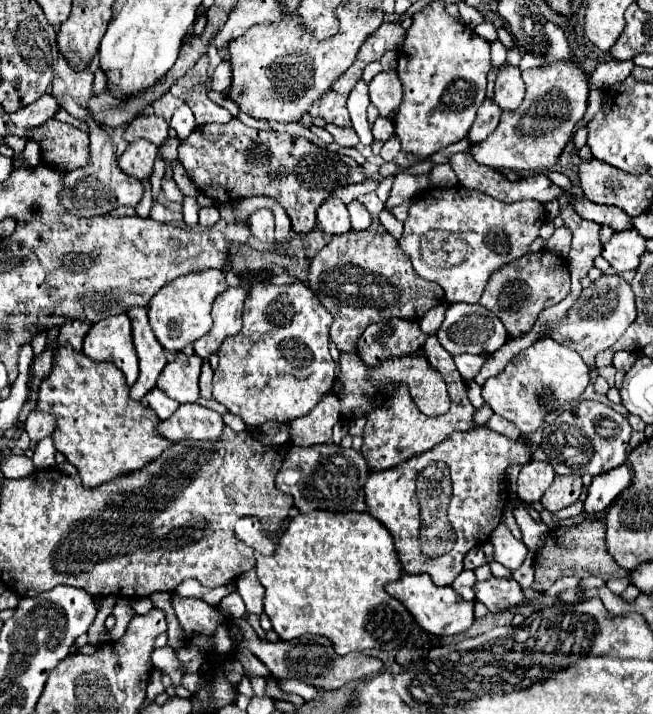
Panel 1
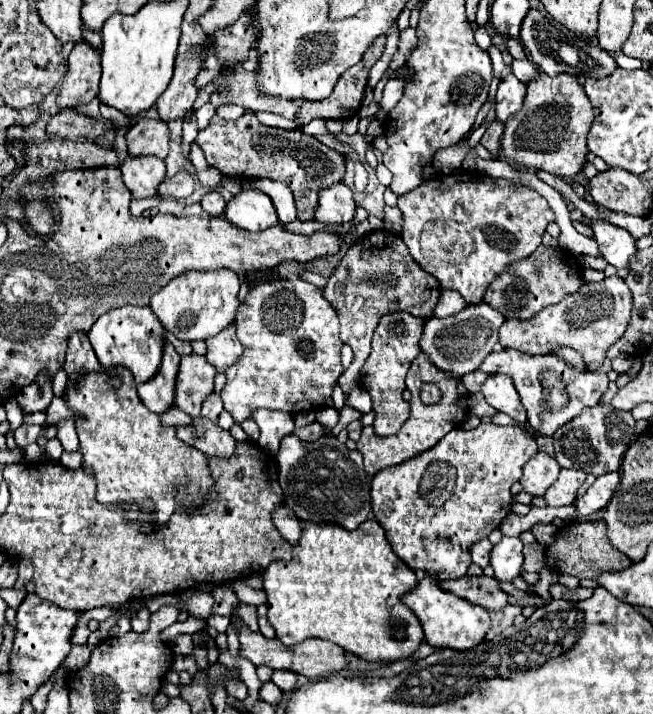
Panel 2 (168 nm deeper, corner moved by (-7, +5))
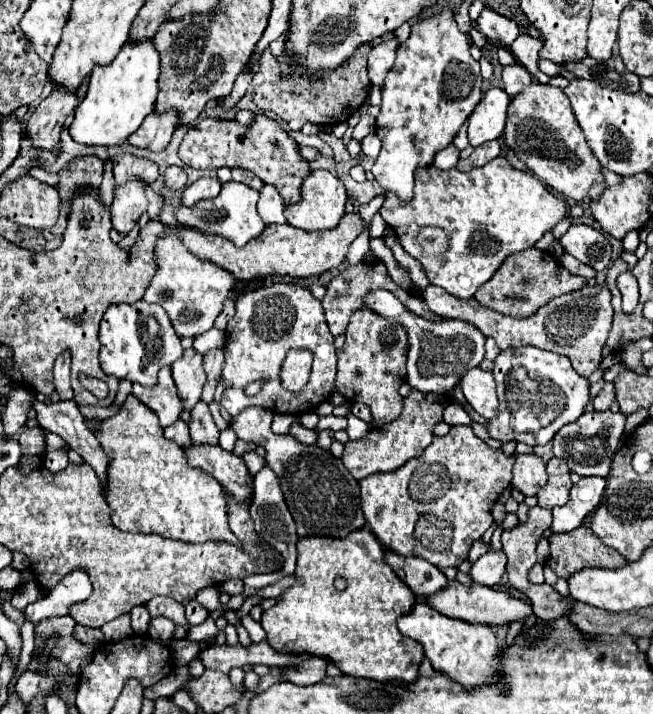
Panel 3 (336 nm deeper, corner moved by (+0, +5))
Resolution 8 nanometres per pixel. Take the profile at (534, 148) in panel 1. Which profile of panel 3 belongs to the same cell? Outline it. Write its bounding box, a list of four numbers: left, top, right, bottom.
[504,81,604,203]

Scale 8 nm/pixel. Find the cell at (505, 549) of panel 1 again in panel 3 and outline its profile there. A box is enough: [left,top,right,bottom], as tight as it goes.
[470,549,506,585]

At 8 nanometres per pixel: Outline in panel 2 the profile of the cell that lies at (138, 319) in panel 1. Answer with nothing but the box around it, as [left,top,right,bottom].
[137,343,179,413]

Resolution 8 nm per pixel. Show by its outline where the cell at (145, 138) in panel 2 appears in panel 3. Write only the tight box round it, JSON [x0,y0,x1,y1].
[114,153,158,187]

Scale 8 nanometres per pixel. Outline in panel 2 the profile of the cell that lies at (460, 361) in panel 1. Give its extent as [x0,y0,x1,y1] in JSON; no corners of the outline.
[481,349,607,437]

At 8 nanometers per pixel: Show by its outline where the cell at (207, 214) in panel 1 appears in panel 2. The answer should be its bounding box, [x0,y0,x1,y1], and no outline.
[201,191,225,217]

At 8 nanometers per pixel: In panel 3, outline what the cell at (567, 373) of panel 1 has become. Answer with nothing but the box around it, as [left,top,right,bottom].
[460,369,498,419]

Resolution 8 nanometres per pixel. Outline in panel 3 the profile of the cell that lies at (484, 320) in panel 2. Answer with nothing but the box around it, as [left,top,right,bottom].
[366,291,486,393]

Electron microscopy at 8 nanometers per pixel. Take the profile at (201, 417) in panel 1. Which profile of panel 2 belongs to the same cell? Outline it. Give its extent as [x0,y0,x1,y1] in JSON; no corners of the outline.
[177,419,235,459]

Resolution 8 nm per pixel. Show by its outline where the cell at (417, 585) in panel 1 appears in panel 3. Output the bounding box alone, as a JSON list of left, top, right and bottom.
[398,601,500,689]

